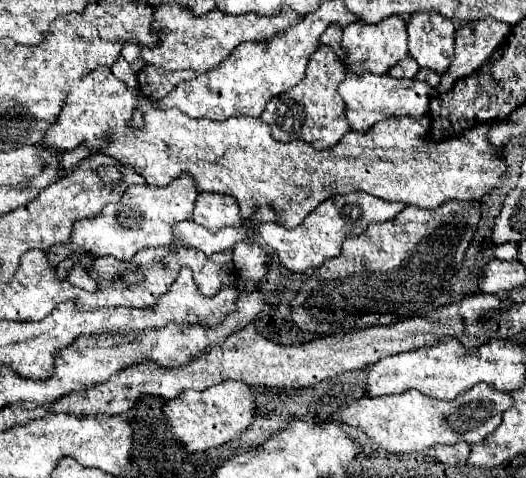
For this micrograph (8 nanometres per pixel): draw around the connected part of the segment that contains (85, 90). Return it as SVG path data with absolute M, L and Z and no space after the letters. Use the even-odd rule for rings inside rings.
M109 66L95 68L81 82L71 86L57 120L49 126L49 132L45 132L43 144L57 150L73 150L85 144L89 152L111 156L117 162L135 168L151 186L165 186L165 176L177 178L181 172L187 172L195 178L199 192L233 196L239 204L239 216L243 220L253 216L257 206L273 204L277 216L281 216L281 226L285 228L297 228L297 224L301 224L301 220L313 208L317 208L317 204L337 194L367 192L381 200L401 200L417 208L433 210L447 200L479 200L485 192L497 186L505 174L505 164L499 156L495 156L493 146L487 144L489 124L473 126L467 132L463 130L461 134L445 136L441 142L437 142L429 140L431 124L427 120L421 122L413 118L387 118L377 122L365 134L351 130L337 146L329 150L315 150L311 144L301 140L277 142L261 118L237 116L223 122L205 118L195 120L185 116L179 108L157 108L139 94L139 90L129 90L121 80L117 80ZM135 110L139 110L145 118L141 128L131 126Z

